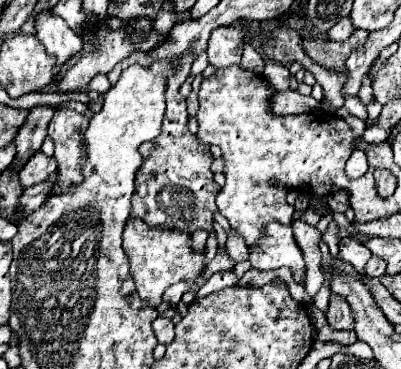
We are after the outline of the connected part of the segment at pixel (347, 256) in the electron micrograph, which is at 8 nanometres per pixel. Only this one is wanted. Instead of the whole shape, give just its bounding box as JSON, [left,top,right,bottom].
[338,240,372,274]

